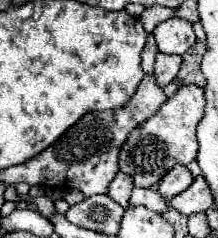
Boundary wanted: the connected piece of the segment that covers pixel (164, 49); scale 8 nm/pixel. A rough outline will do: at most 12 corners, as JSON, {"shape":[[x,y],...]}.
{"shape":[[159,23],[153,37],[161,53],[183,55],[195,43],[191,23]]}

